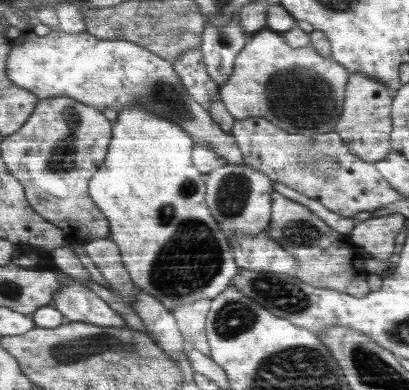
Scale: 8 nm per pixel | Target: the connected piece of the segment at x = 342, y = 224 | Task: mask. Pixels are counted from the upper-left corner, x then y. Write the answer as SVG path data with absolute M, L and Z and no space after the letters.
M273 182L273 190L276 193L282 194L283 196L289 197L291 200L305 205L311 212L321 217L321 220L329 224L331 228L336 229L337 232L349 236L353 227L356 225L354 218L341 216L341 214L329 210L322 202L305 196L302 192L291 190L291 188L285 187L283 184L277 182Z

